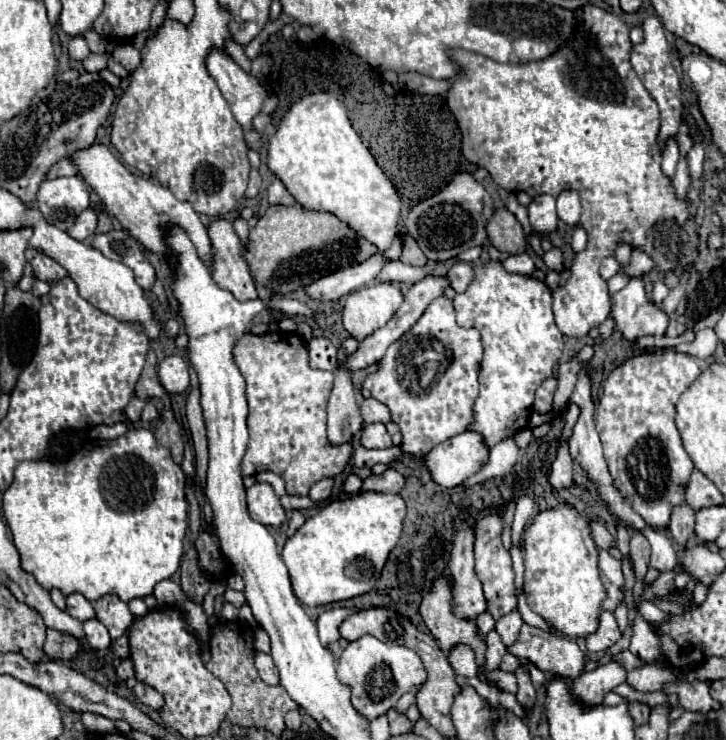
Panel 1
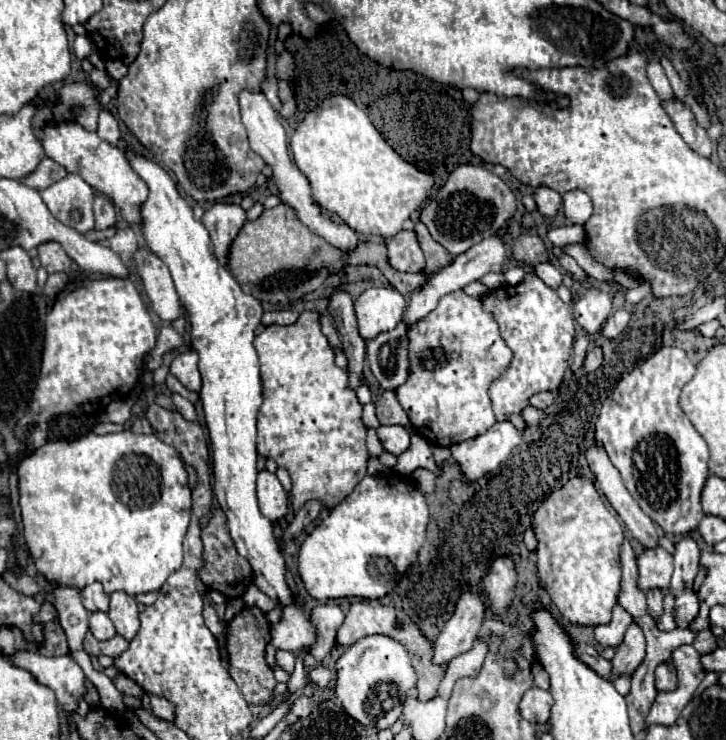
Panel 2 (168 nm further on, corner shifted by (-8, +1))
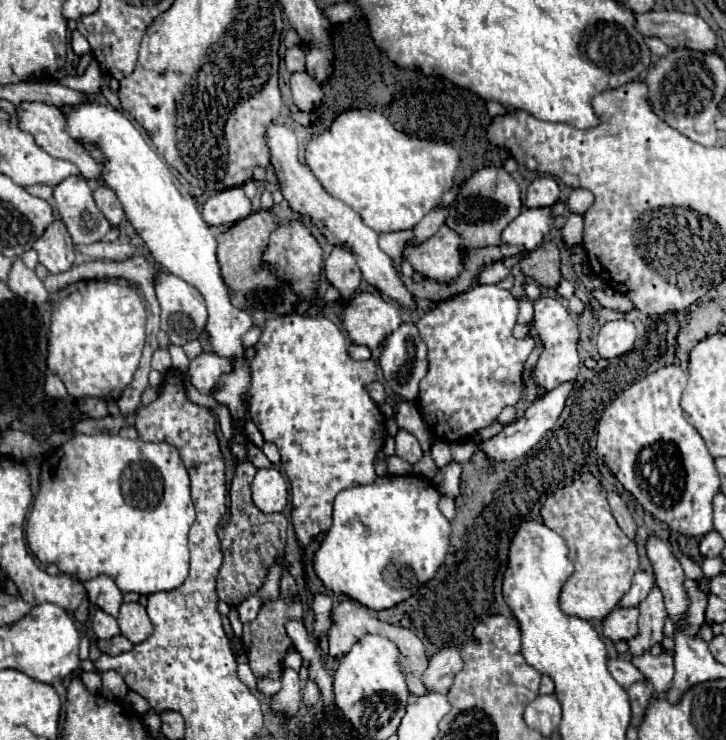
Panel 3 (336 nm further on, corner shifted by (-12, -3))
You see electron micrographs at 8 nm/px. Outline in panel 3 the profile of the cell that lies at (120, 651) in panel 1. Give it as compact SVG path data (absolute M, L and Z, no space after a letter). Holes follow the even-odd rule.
M116 635L116 637L112 637L112 639L108 639L108 641L98 641L98 649L102 651L102 653L106 653L106 655L120 655L120 653L124 653L124 651L130 651L134 645L126 639L126 637L122 637L122 635Z

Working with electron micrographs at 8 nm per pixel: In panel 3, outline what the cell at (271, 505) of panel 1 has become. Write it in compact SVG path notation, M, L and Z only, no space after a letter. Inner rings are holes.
M258 469L252 481L252 499L262 513L282 513L286 509L288 491L278 469Z

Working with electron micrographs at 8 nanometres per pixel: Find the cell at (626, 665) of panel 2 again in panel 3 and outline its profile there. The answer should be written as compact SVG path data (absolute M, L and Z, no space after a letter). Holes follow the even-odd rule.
M658 587L650 591L650 595L638 605L640 617L638 617L638 635L628 641L628 655L630 657L640 657L640 653L650 651L656 643L664 639L662 629L664 629L664 619L666 619L666 609L662 601L662 593Z

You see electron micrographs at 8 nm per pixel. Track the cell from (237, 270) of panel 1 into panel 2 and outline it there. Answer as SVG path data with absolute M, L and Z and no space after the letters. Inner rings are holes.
M214 203L210 209L204 211L202 221L206 229L212 233L212 243L218 261L226 265L230 243L242 229L246 221L246 211L234 203Z

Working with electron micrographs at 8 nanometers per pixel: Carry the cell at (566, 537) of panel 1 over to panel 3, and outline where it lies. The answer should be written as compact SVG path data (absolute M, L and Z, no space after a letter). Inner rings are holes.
M588 473L580 475L572 485L554 491L540 513L544 525L568 541L568 557L572 557L574 563L574 573L560 593L562 611L584 621L606 619L630 589L630 581L638 569L638 553L634 541L616 525L600 481Z

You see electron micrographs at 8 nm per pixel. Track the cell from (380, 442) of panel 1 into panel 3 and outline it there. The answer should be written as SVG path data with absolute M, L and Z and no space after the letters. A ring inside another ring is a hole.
M400 429L394 437L396 441L396 455L408 463L418 463L422 459L422 451L420 451L420 445L416 441L416 437L404 429Z

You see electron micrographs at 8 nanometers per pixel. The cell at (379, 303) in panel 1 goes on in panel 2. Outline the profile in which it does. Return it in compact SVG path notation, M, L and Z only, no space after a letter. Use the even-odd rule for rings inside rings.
M370 287L356 301L356 319L364 341L392 331L404 315L406 299L392 287Z

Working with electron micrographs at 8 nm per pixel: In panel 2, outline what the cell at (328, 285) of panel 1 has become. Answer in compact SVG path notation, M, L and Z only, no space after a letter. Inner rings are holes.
M400 231L388 241L390 265L398 271L422 271L424 255L416 231Z

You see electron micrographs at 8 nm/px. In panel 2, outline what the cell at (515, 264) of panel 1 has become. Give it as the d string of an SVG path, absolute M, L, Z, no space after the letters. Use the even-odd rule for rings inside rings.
M510 267L510 269L504 273L508 285L518 285L518 283L522 283L524 275L526 275L526 269L524 269L524 267Z

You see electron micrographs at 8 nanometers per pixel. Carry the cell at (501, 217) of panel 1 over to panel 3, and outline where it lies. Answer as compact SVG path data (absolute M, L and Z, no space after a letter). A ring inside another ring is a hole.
M544 241L536 249L532 249L520 261L520 269L526 277L532 277L536 283L544 287L556 287L560 281L560 251L552 241Z

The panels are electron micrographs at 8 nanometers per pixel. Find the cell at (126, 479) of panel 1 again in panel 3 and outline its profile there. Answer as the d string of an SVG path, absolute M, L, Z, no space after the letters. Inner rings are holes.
M112 433L74 435L72 439L62 443L50 457L46 457L40 465L40 487L32 501L32 511L28 515L26 541L42 565L54 563L62 573L74 575L82 583L86 583L98 575L108 575L116 581L116 585L122 593L134 591L140 595L150 595L150 593L158 593L158 591L176 589L188 577L188 531L190 531L192 523L194 523L194 503L190 499L190 479L188 479L188 471L186 471L182 459L180 459L180 453L174 445L146 443L142 439L124 439L124 437L112 435Z

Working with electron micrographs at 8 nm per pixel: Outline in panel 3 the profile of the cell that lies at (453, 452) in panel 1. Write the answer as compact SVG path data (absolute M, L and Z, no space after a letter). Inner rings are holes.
M564 383L560 387L556 387L554 391L548 391L544 397L538 397L530 407L528 407L528 413L524 413L524 417L520 417L518 421L514 423L508 423L496 437L488 439L488 441L480 441L478 443L478 449L484 451L484 455L492 461L514 461L514 459L520 459L524 457L544 435L546 431L552 429L552 425L556 423L558 415L562 413L564 409L564 401L568 397L572 389L572 383Z

